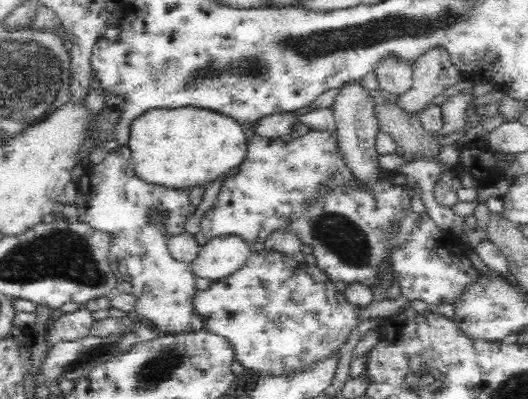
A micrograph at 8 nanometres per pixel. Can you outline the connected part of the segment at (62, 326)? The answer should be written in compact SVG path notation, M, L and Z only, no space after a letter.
M77 309L70 313L63 313L53 322L54 336L65 342L91 336L95 322L89 309Z

